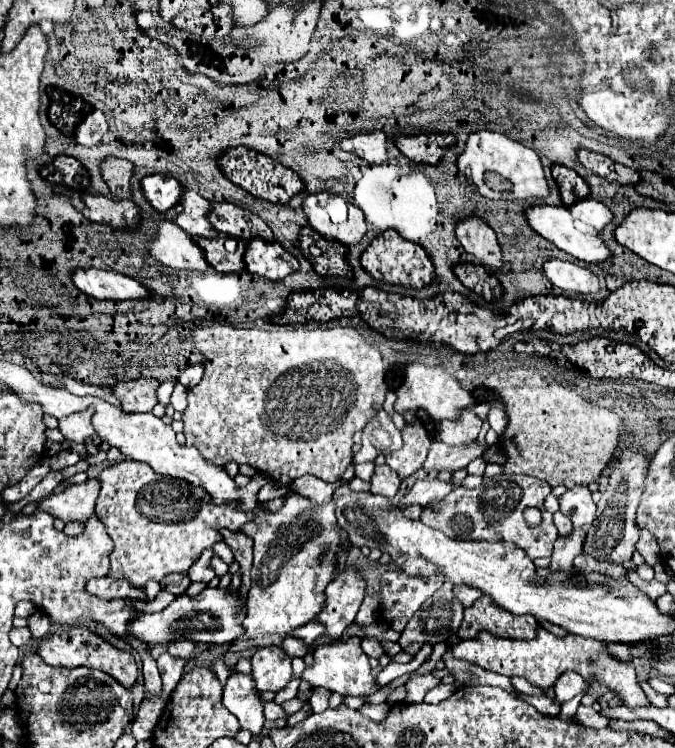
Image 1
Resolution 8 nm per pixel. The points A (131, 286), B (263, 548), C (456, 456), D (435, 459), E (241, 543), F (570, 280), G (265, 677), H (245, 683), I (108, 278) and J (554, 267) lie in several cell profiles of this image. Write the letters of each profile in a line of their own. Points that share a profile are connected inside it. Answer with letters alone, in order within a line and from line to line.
A I
B
C D
E
F J
G
H

